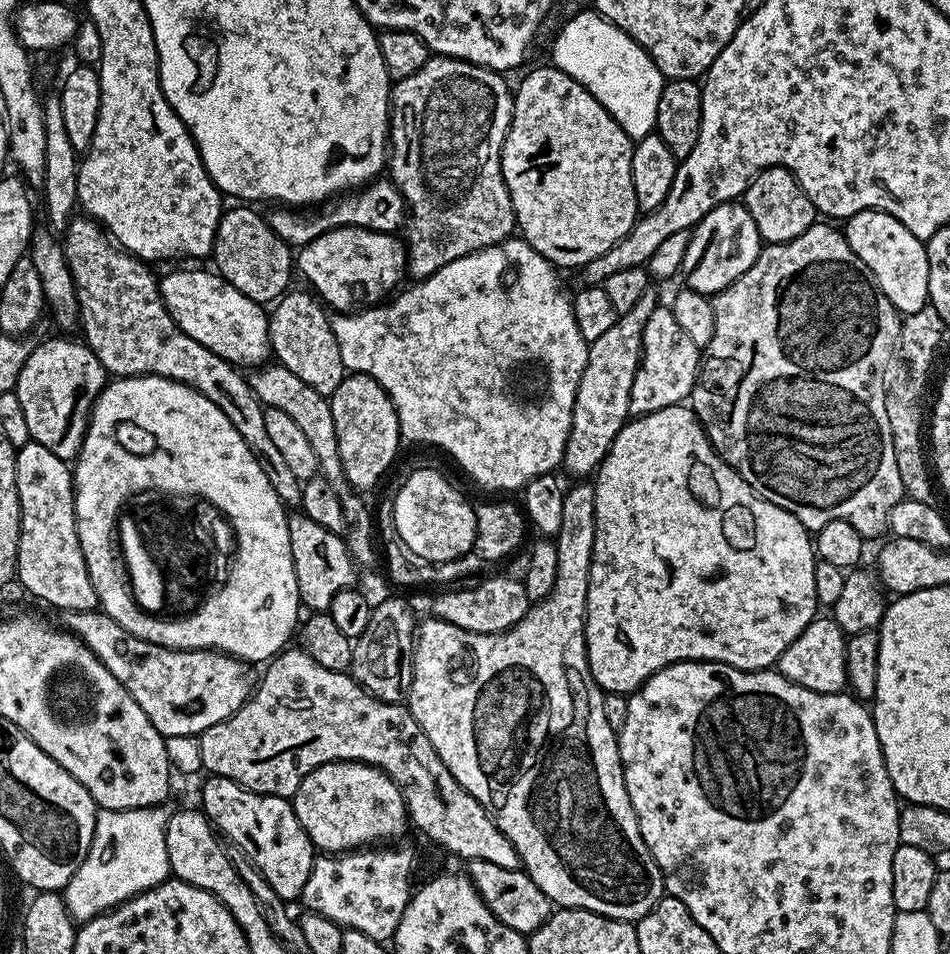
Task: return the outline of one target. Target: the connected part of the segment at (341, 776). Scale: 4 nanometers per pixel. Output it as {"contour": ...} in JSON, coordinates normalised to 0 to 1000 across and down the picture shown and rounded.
{"contour":[[[358,797],[355,801],[335,803],[314,824],[306,834],[307,848],[324,877],[328,879],[329,890],[341,895],[361,895],[384,887],[396,887],[401,883],[413,883],[416,876],[431,867],[429,846],[425,843],[425,834],[421,825],[405,811],[401,805],[392,801],[377,801],[374,797]]]}

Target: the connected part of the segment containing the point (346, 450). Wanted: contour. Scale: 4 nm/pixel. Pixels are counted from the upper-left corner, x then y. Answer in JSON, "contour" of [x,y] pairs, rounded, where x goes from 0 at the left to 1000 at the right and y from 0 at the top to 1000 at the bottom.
{"contour":[[[372,390],[363,393],[362,399],[356,405],[356,409],[352,409],[352,413],[347,416],[349,420],[349,433],[352,434],[352,452],[356,454],[356,480],[360,480],[360,493],[362,499],[366,503],[366,508],[374,515],[383,518],[386,517],[386,512],[392,512],[404,498],[408,495],[408,490],[417,482],[417,473],[423,466],[423,458],[421,456],[421,443],[419,442],[419,434],[415,430],[415,426],[411,421],[411,417],[406,413],[406,409],[402,409],[402,405],[394,396],[389,396],[380,390]]]}

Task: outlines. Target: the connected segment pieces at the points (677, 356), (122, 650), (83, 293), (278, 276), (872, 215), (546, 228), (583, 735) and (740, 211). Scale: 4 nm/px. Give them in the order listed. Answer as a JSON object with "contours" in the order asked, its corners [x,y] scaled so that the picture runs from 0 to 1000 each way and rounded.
{"contours":[[[[691,322],[684,333],[680,333],[680,342],[676,346],[674,383],[663,409],[662,437],[679,436],[701,426],[720,423],[727,416],[733,403],[738,372],[738,366],[733,365],[731,358],[726,358],[726,353],[718,347],[718,342],[714,342],[706,322]]],[[[104,639],[69,642],[64,655],[89,675],[97,684],[128,715],[128,719],[149,740],[149,748],[158,753],[162,765],[178,771],[209,773],[221,761],[242,753],[259,737],[267,724],[264,695],[228,683],[222,679],[185,681],[149,673],[141,665],[133,665],[120,648]]],[[[84,224],[72,232],[72,239],[65,245],[67,265],[72,271],[72,278],[78,291],[80,311],[84,318],[83,343],[88,343],[87,355],[107,379],[107,384],[119,395],[127,394],[169,394],[176,398],[186,398],[188,403],[195,403],[204,408],[208,413],[221,417],[238,438],[255,455],[259,468],[263,468],[265,475],[269,477],[272,488],[276,488],[276,497],[280,497],[284,509],[288,509],[288,518],[293,518],[300,530],[312,535],[318,526],[318,504],[309,501],[303,485],[297,481],[297,475],[288,468],[280,452],[280,438],[278,437],[279,425],[267,413],[267,409],[261,404],[258,391],[249,383],[236,377],[225,367],[217,367],[213,358],[204,358],[192,347],[179,333],[179,329],[173,320],[173,313],[168,307],[165,286],[160,286],[155,276],[139,265],[123,258],[116,251],[113,242],[100,231]]],[[[257,214],[246,216],[242,219],[239,217],[232,225],[221,267],[226,277],[224,280],[228,288],[242,296],[268,319],[283,320],[306,301],[307,285],[309,289],[308,261],[287,242],[277,225],[263,219],[266,217]]],[[[904,222],[899,224],[886,239],[893,252],[895,262],[907,270],[907,275],[918,287],[919,295],[926,301],[928,308],[937,312],[944,328],[968,327],[978,318],[977,292],[977,262],[974,253],[962,249],[958,241],[945,229],[932,222]]],[[[576,70],[562,72],[544,92],[542,89],[539,126],[535,130],[535,139],[526,158],[526,177],[539,209],[539,222],[543,226],[543,239],[546,246],[563,264],[575,269],[586,282],[606,281],[606,283],[611,283],[614,282],[616,277],[620,277],[625,270],[629,270],[629,266],[638,266],[638,262],[642,262],[642,258],[651,255],[669,236],[672,219],[667,208],[667,187],[663,182],[667,151],[666,148],[661,146],[661,143],[655,136],[655,132],[651,132],[651,128],[646,128],[646,124],[641,117],[609,86],[597,80],[587,70]]],[[[606,505],[603,512],[599,510],[594,518],[592,526],[592,551],[587,551],[587,560],[583,563],[583,569],[587,577],[587,602],[583,606],[583,618],[579,618],[579,623],[573,629],[563,630],[557,636],[554,645],[546,650],[537,660],[532,662],[521,662],[520,665],[503,665],[495,660],[486,660],[482,656],[478,656],[468,650],[460,650],[451,648],[446,655],[441,655],[440,661],[436,667],[436,682],[434,686],[434,706],[432,710],[432,720],[427,725],[427,740],[436,748],[436,753],[444,761],[444,765],[448,769],[448,774],[453,774],[453,782],[457,782],[457,786],[461,790],[461,795],[465,795],[465,799],[469,803],[469,807],[474,807],[474,811],[478,811],[478,816],[486,825],[501,838],[505,844],[518,856],[518,861],[524,866],[524,870],[528,870],[528,874],[533,874],[533,878],[537,878],[537,883],[541,887],[541,891],[545,891],[547,904],[551,913],[556,915],[556,919],[562,925],[562,929],[566,929],[566,933],[571,933],[571,937],[575,937],[575,941],[580,943],[582,949],[589,952],[612,952],[613,954],[621,954],[631,960],[637,960],[643,964],[660,964],[668,966],[676,963],[678,959],[692,948],[696,939],[700,938],[699,934],[699,917],[695,915],[693,904],[688,904],[688,899],[684,895],[684,891],[680,887],[680,883],[676,878],[676,874],[672,870],[672,857],[667,853],[667,845],[663,845],[663,832],[659,832],[659,824],[657,823],[657,804],[653,798],[653,778],[651,775],[649,764],[642,761],[642,757],[638,757],[638,747],[634,745],[636,739],[636,725],[625,715],[625,711],[621,706],[621,698],[617,690],[617,669],[615,668],[615,649],[617,648],[617,631],[619,630],[619,619],[621,618],[621,593],[623,592],[623,582],[625,581],[625,564],[627,563],[627,536],[625,535],[625,518],[627,517],[627,508],[623,505]]],[[[779,212],[757,214],[743,224],[743,229],[733,234],[727,244],[728,253],[726,258],[722,258],[718,294],[723,301],[746,312],[781,291],[781,287],[794,279],[802,259],[798,237],[794,237],[789,220]]]]}

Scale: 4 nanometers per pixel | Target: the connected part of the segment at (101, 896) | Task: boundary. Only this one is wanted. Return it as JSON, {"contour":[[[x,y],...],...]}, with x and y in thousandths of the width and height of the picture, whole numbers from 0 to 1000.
{"contour":[[[144,847],[141,851],[102,850],[99,878],[95,883],[95,891],[91,899],[82,908],[82,912],[74,920],[74,925],[65,933],[72,956],[77,965],[98,964],[100,960],[123,952],[128,945],[147,938],[156,932],[166,929],[178,921],[177,896],[175,895],[175,866],[178,852],[173,849]]]}

